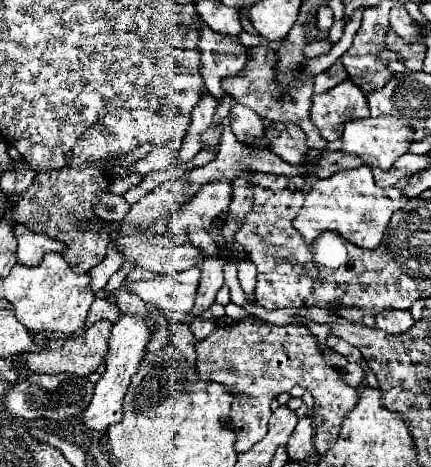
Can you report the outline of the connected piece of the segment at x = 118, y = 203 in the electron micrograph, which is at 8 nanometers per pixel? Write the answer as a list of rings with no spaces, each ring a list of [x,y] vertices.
[[[102,193],[98,199],[96,199],[96,205],[92,205],[92,211],[98,215],[98,217],[108,217],[108,221],[120,221],[128,215],[130,211],[130,205],[126,203],[126,199],[122,195],[114,195],[114,193]]]

